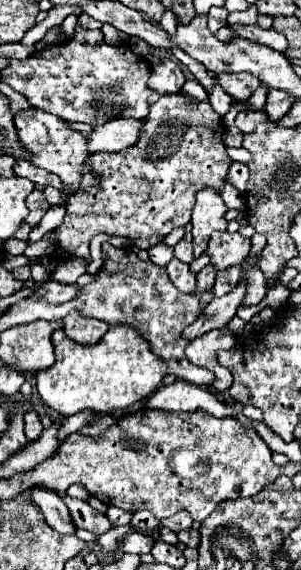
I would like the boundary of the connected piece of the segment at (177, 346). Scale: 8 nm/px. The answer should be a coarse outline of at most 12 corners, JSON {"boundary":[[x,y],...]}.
{"boundary":[[103,243],[103,265],[75,309],[135,329],[167,375],[211,387],[181,337],[215,271],[181,293],[165,267]]}

